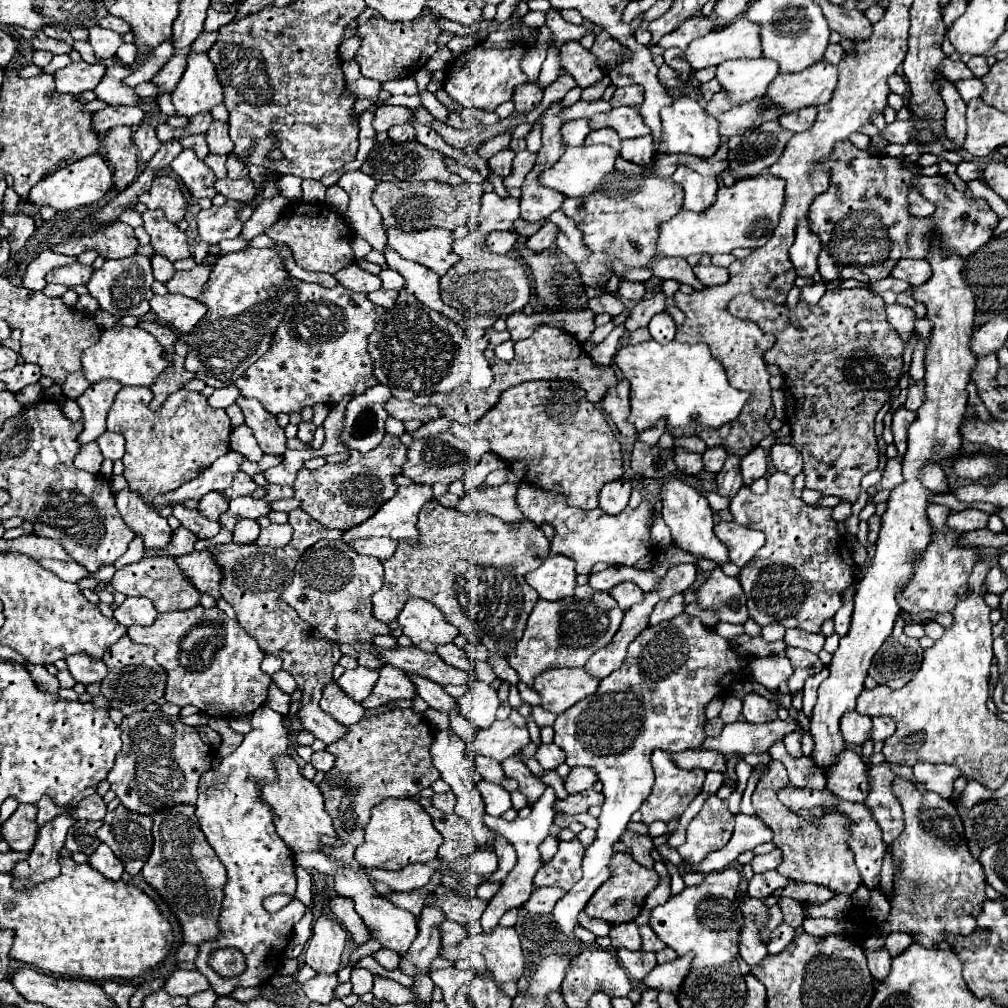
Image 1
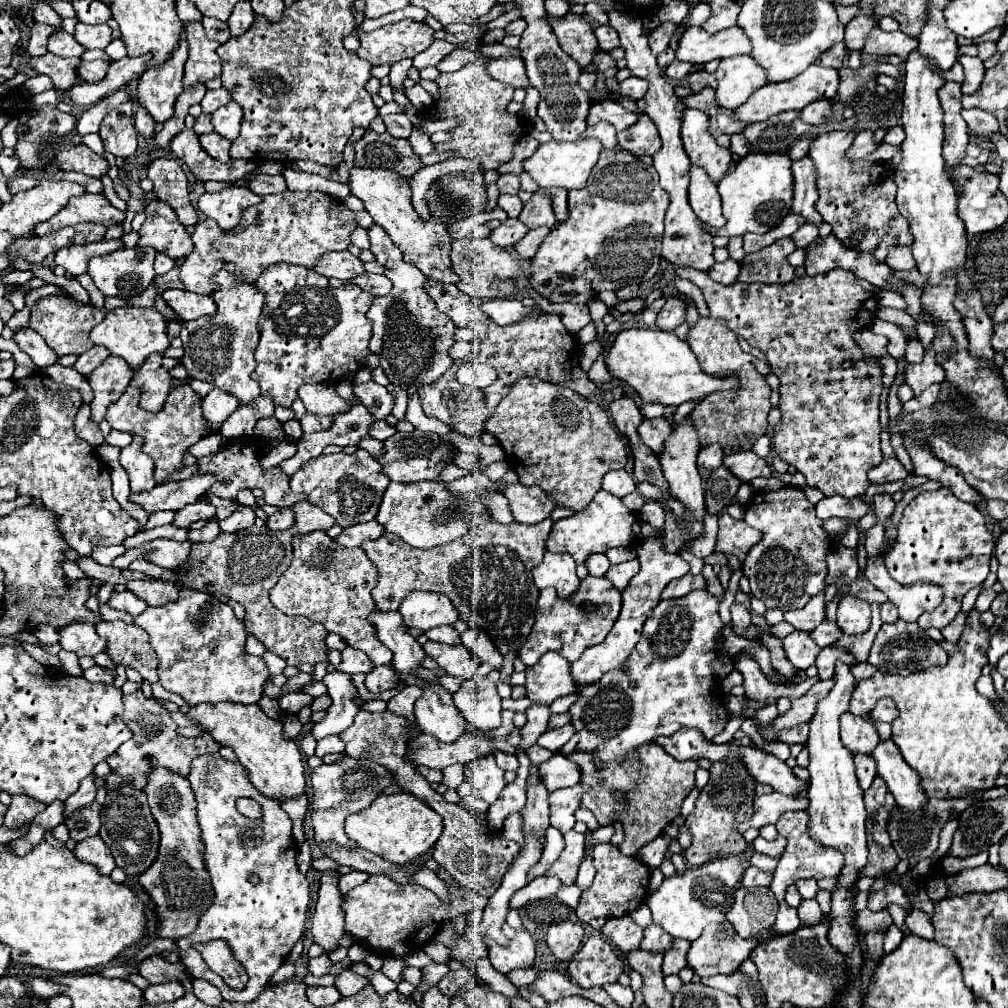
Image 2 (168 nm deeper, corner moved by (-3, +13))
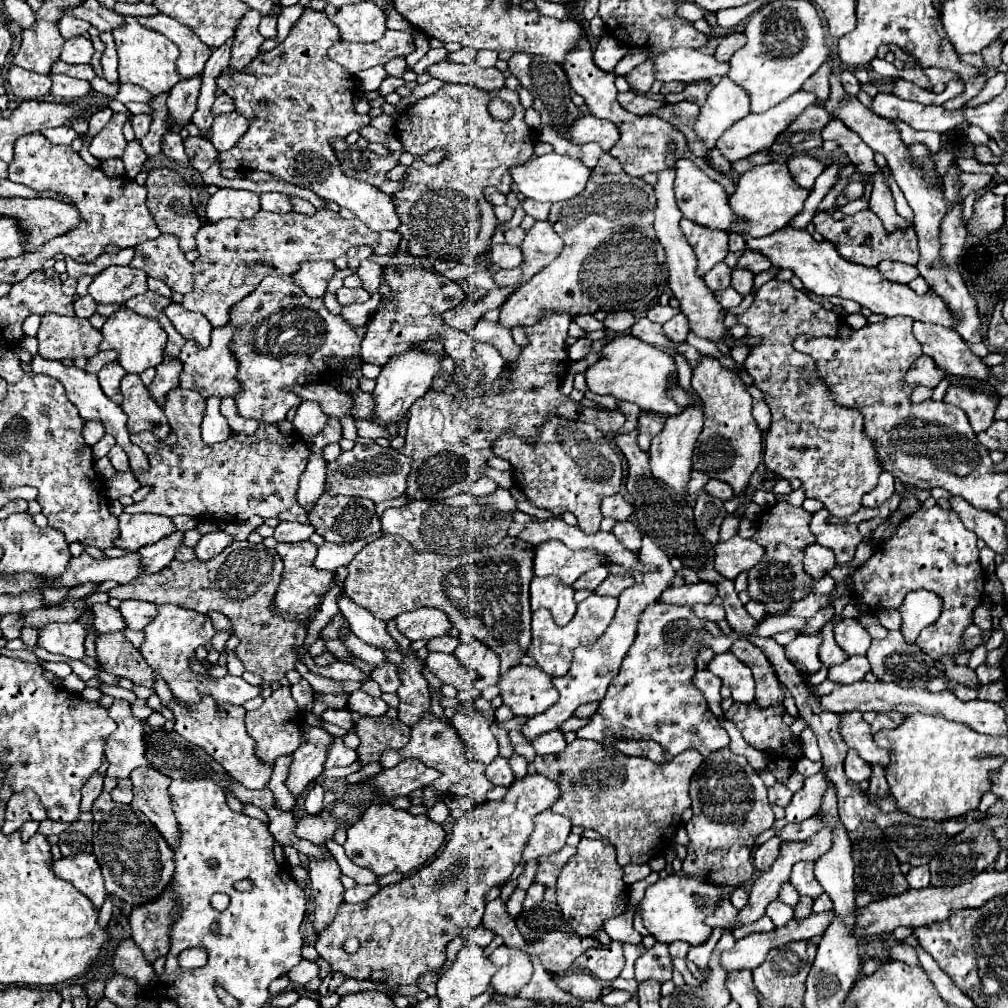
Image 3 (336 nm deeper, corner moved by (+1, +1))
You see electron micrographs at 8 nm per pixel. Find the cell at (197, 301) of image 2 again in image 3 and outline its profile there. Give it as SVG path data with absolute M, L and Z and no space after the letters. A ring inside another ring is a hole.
M170 304L164 314L170 318L174 328L186 338L200 344L200 348L206 348L210 344L210 322L200 312L188 312L182 304Z

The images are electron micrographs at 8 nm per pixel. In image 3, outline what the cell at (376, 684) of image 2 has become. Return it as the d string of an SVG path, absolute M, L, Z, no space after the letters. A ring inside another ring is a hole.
M356 690L356 692L352 692L346 708L350 712L362 714L362 716L384 716L388 710L388 704L382 698L372 698L370 694Z

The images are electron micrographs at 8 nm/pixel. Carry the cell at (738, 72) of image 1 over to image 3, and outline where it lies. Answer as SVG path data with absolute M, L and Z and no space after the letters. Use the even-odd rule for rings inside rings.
M724 76L722 82L716 84L708 94L704 106L700 108L700 116L694 124L696 136L706 144L706 152L710 152L716 146L716 140L724 134L724 130L728 130L734 122L748 114L748 94Z

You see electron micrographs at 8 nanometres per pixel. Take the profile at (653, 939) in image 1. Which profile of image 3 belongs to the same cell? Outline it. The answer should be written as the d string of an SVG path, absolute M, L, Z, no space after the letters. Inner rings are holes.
M656 942L654 948L646 950L636 960L636 982L656 980L664 984L672 978L672 958L668 954L668 944Z

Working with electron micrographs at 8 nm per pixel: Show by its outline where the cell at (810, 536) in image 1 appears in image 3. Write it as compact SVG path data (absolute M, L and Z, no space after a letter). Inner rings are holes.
M784 500L776 502L776 506L768 508L758 522L756 534L752 540L762 544L766 548L764 558L748 570L748 594L752 600L760 600L766 606L768 614L784 614L792 602L798 602L810 592L810 586L814 580L804 572L804 548L814 540L814 534L810 532L810 520L812 514L804 508L792 506Z

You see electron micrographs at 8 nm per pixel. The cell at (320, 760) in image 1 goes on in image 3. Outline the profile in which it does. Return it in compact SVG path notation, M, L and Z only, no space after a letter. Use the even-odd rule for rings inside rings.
M336 738L332 740L332 746L328 746L328 754L326 754L326 764L324 768L334 768L334 766L350 766L352 762L358 760L358 754L348 748L344 744L342 738Z

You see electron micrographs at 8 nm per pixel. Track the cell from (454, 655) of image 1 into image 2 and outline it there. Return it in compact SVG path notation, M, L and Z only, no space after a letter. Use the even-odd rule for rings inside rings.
M438 626L438 628L432 628L426 632L428 640L434 640L434 642L442 642L442 644L460 644L460 634L452 628L452 626Z

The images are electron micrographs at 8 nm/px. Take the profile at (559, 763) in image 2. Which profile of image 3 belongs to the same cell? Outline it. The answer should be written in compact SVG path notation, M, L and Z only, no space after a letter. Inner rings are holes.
M542 774L524 776L524 778L520 778L520 780L514 780L514 782L510 784L510 788L508 788L508 792L504 794L502 800L496 800L496 802L488 800L488 802L484 802L484 804L474 806L470 812L466 812L466 814L454 824L452 836L450 836L446 848L442 850L442 854L440 854L432 864L428 864L428 866L420 868L418 872L414 872L412 876L408 876L408 878L412 878L412 880L402 880L402 882L398 882L398 884L388 884L388 886L384 886L376 896L372 896L368 902L362 902L362 904L348 904L348 902L342 902L340 908L338 908L338 912L336 912L336 918L332 920L332 924L330 924L328 928L324 928L324 930L318 934L316 944L314 944L316 950L318 950L318 954L320 954L320 958L324 958L324 960L330 964L330 972L332 972L332 974L334 974L334 972L340 972L340 974L344 974L346 978L356 978L356 980L382 982L382 984L386 986L386 992L384 992L384 994L394 996L396 990L398 990L400 986L418 984L418 978L420 978L422 974L440 968L440 966L446 962L446 944L448 944L454 936L458 936L460 930L464 930L464 928L476 928L476 926L482 922L482 914L484 914L484 894L486 894L490 888L494 888L494 886L498 886L498 884L504 884L504 882L510 878L512 870L514 870L516 864L520 862L524 844L526 844L526 840L528 840L528 836L530 836L532 828L534 828L534 826L532 826L534 816L540 814L540 812L544 812L546 808L550 808L552 802L556 802L558 794L560 794L560 786L558 786L556 782L552 782L552 780L548 780L548 778L542 776ZM348 936L356 936L356 938L360 940L360 948L358 948L356 954L346 954L346 952L342 950L342 942L344 942Z

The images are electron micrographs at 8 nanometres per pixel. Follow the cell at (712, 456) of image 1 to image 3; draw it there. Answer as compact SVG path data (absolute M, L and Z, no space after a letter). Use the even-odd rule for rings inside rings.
M692 470L692 474L690 474L690 482L688 482L688 486L686 486L686 494L698 494L698 492L702 492L702 488L706 486L708 480L710 480L708 474Z

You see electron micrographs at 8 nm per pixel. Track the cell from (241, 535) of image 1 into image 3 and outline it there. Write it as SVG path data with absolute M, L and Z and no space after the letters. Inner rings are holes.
M216 530L212 534L206 534L198 540L198 544L194 546L194 552L196 552L196 558L198 560L210 560L214 558L216 554L220 554L228 544L232 542L232 536L228 536L226 532L222 530Z

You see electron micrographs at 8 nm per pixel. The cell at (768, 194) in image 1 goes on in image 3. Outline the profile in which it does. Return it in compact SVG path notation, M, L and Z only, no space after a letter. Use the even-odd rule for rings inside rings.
M770 162L766 166L756 166L740 176L736 192L730 196L730 208L736 212L736 224L732 224L732 232L746 232L750 236L772 234L784 228L796 214L802 212L808 194L810 190L796 186L786 164Z

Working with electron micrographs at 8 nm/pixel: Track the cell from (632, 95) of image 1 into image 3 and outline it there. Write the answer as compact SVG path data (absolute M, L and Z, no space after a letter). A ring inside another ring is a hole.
M624 92L624 94L618 94L618 104L636 114L636 116L646 116L650 112L654 112L656 108L664 106L666 102L660 102L660 100L654 100L650 98L648 94L636 94L636 92Z

